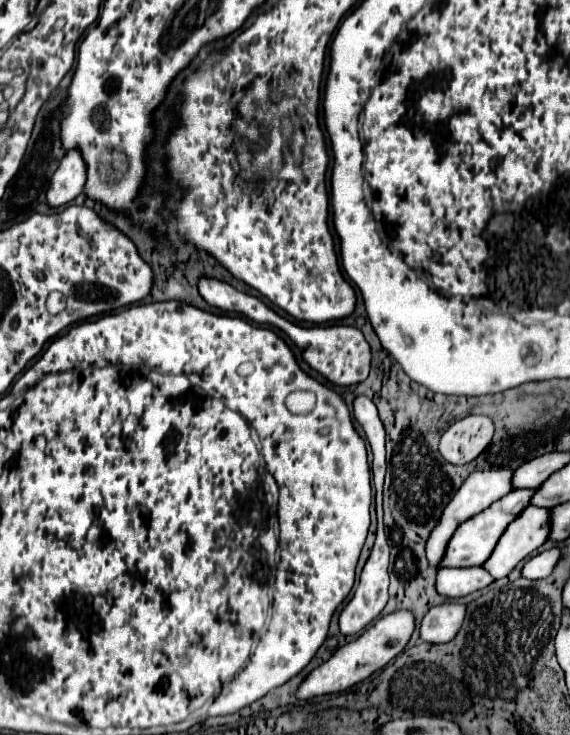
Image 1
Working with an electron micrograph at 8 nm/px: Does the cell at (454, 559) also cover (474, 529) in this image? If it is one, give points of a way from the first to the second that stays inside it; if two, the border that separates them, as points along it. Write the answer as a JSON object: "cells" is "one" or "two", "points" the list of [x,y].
{"cells":"one","points":[[472,548]]}

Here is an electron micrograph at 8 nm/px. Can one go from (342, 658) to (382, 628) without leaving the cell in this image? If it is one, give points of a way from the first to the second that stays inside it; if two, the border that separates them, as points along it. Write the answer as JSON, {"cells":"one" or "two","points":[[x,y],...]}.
{"cells":"one","points":[[364,646]]}

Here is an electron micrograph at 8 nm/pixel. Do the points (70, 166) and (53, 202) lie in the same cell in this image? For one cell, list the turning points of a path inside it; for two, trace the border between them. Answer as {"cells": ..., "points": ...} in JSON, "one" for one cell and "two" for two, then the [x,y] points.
{"cells":"one","points":[[67,194]]}

